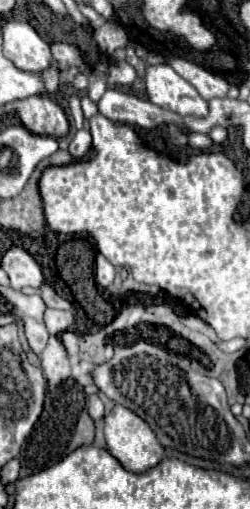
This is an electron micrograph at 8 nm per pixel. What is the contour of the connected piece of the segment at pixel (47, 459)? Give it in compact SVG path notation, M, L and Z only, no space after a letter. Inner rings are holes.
M75 380L61 382L55 390L45 392L43 414L39 416L31 436L27 438L27 442L19 454L21 478L57 464L67 454L71 454L75 448L93 444L93 438L95 438L95 428L93 428L93 420L87 414L87 396L83 392L83 386L77 384Z

